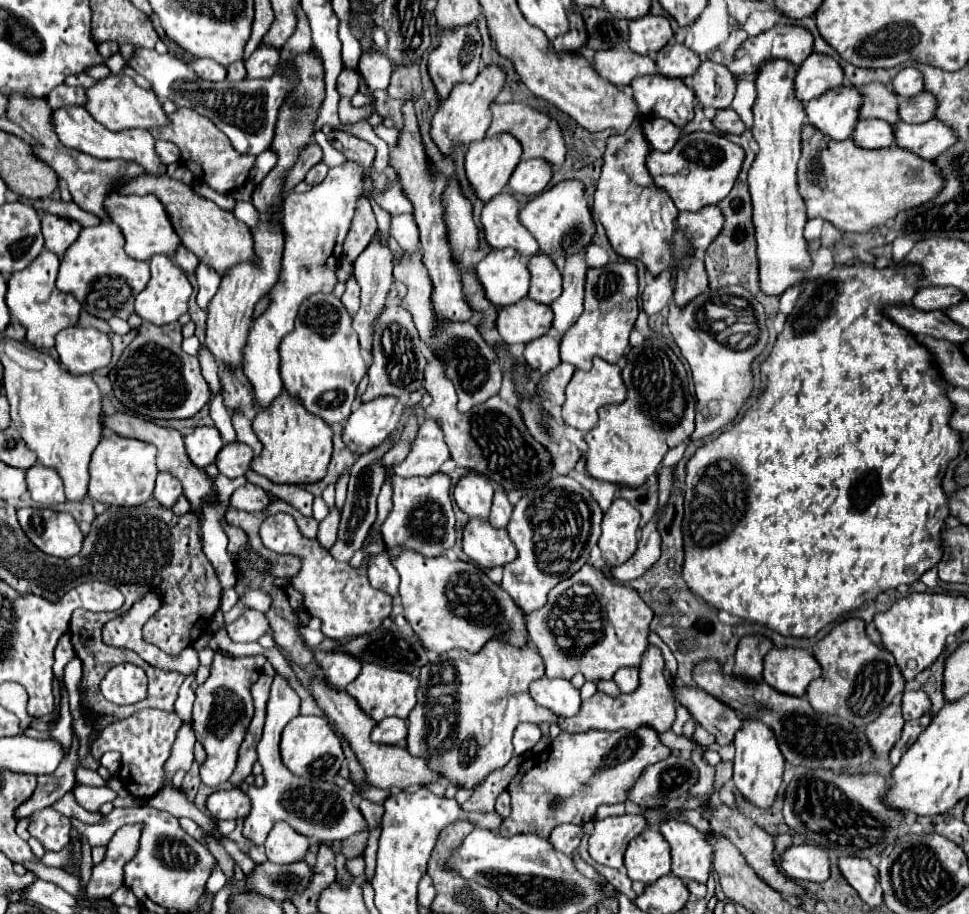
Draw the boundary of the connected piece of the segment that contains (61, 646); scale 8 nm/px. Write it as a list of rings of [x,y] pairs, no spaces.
[[[66,631],[58,641],[54,651],[55,662],[53,664],[53,673],[58,679],[60,693],[62,691],[61,687],[64,681],[64,668],[66,664],[75,656],[76,654],[70,640],[70,633],[69,631]]]

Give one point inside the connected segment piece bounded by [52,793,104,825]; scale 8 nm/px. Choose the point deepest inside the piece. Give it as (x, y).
(67, 805)

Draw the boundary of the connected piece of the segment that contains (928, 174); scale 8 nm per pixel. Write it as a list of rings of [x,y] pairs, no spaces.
[[[812,125],[802,127],[802,157],[798,161],[798,191],[806,203],[808,217],[820,217],[824,221],[830,221],[840,231],[856,231],[866,233],[880,225],[886,225],[896,217],[896,213],[914,209],[922,205],[924,201],[930,201],[932,197],[940,195],[940,189],[944,189],[944,177],[940,177],[940,171],[936,169],[934,161],[916,157],[916,153],[908,149],[900,149],[898,145],[892,145],[888,149],[860,149],[856,141],[832,141],[830,137],[824,137],[820,129],[812,129]]]

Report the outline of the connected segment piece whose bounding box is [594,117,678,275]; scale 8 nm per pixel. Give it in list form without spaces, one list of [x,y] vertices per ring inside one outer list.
[[[640,117],[628,127],[626,133],[608,137],[602,175],[594,195],[594,213],[606,229],[612,249],[620,257],[640,259],[652,275],[658,275],[660,271],[670,267],[666,239],[672,237],[678,209],[676,205],[672,205],[672,199],[668,197],[668,193],[664,193],[664,189],[656,189],[656,185],[652,185],[652,175],[646,167],[648,151],[652,151],[652,147],[644,139]]]

